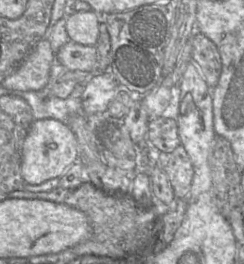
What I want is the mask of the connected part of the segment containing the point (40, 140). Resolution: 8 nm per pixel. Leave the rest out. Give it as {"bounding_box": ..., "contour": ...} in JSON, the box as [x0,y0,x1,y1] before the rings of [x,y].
{"bounding_box":[21,119,78,184],"contour":[[[55,119],[34,121],[22,146],[21,175],[28,184],[59,178],[78,159],[78,143],[66,122]]]}

